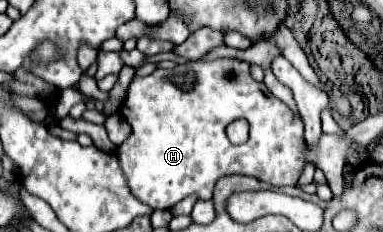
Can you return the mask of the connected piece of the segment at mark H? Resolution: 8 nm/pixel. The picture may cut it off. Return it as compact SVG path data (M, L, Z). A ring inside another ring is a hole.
M222 57L222 59L214 59L214 61L194 61L194 63L184 63L184 65L176 65L174 71L170 73L170 69L156 69L152 71L150 75L146 77L136 77L132 79L130 87L128 87L128 95L122 103L122 109L120 109L122 117L130 123L132 127L132 135L118 147L118 159L120 159L120 167L128 179L128 185L132 189L132 193L144 201L146 205L150 205L152 209L170 209L170 205L176 205L178 201L182 201L184 197L190 197L190 195L196 195L200 201L208 201L212 199L212 189L216 185L216 181L224 175L246 175L246 177L254 177L254 179L260 179L260 181L266 181L266 183L272 183L272 185L296 185L298 181L298 175L300 175L300 169L306 165L304 163L304 149L306 149L306 143L304 143L304 127L302 127L302 121L300 117L296 117L290 107L286 103L282 103L280 99L276 99L264 83L258 83L252 79L250 75L250 63L246 61L240 61L240 59L232 59L232 57ZM228 73L234 73L234 77L228 77ZM238 117L244 117L248 123L250 123L250 139L244 143L244 145L232 145L226 137L226 125L232 123L234 119Z

